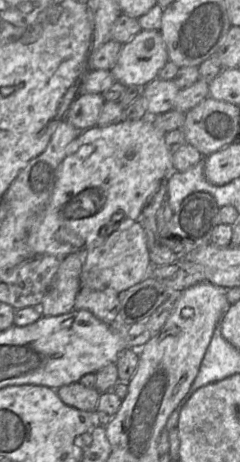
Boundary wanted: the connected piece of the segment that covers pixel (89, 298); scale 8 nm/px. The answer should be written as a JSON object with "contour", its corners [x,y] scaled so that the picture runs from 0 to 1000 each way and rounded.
{"contour":[[[338,621],[308,656],[317,671],[367,671],[450,703],[479,699],[496,673],[496,639],[479,628],[429,630]]]}

